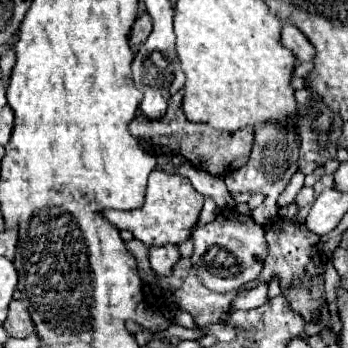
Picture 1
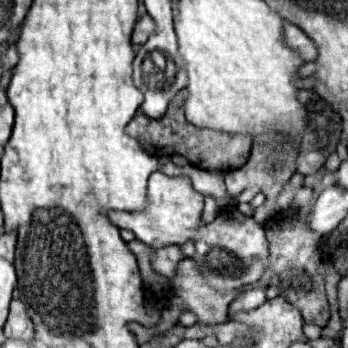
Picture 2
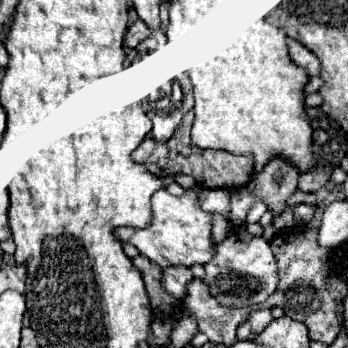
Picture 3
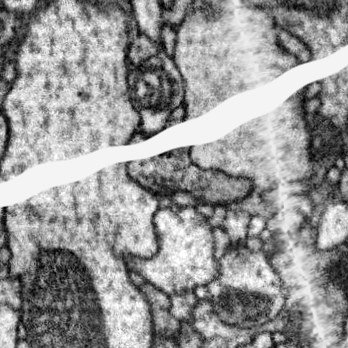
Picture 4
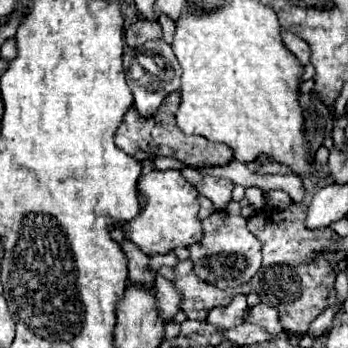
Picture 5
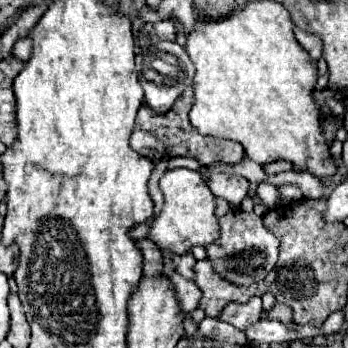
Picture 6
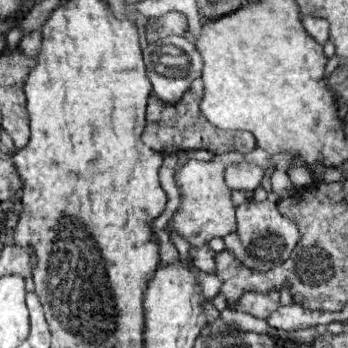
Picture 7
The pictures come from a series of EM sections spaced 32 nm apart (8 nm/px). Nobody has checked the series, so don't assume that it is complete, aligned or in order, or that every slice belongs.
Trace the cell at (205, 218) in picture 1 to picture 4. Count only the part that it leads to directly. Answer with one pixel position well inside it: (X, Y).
(222, 244)

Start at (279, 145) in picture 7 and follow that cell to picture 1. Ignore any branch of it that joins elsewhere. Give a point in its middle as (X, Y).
(228, 43)

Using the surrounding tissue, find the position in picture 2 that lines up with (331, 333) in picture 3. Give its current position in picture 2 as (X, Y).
(324, 317)

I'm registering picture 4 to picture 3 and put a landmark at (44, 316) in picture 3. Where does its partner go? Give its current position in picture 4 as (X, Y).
(40, 330)

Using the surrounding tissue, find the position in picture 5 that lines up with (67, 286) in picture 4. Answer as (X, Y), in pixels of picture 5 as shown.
(46, 244)

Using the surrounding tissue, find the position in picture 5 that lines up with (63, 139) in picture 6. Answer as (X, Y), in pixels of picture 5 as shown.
(50, 138)

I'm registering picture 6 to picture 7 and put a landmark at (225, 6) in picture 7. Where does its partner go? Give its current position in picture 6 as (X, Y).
(220, 16)

